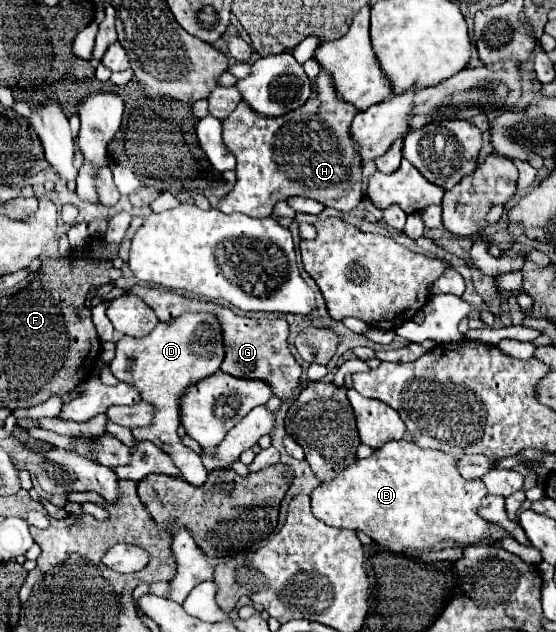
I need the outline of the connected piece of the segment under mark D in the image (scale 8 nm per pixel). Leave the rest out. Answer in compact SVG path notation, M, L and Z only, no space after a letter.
M199 312L199 314L183 314L167 324L159 322L157 328L143 338L125 336L123 340L117 342L117 354L111 362L111 374L135 386L141 392L141 398L151 402L155 408L153 422L145 428L133 430L135 440L139 442L149 440L155 446L159 446L177 464L181 476L193 486L201 486L207 480L207 470L201 462L201 456L189 450L177 434L177 426L181 424L179 404L181 396L185 394L185 388L195 386L201 378L213 376L219 370L223 358L225 358L225 346L223 346L223 332L219 318L209 312Z

